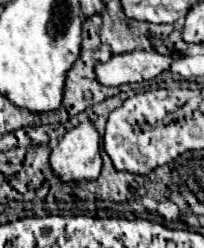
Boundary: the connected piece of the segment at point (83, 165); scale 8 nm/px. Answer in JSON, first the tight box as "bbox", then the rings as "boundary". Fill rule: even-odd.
{"bbox":[50,122,102,182],"boundary":[[[92,122],[68,130],[50,152],[52,174],[60,182],[90,182],[96,180],[102,168],[100,136]]]}

